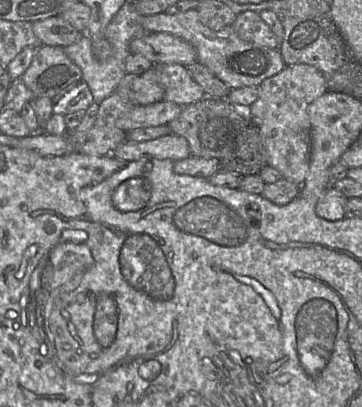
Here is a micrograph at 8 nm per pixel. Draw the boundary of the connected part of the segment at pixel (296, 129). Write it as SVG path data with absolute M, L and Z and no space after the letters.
M285 66L278 74L266 78L258 86L257 100L246 115L259 129L267 154L267 163L282 175L282 179L299 186L309 171L311 157L311 124L308 106L328 91L323 75L313 66Z

